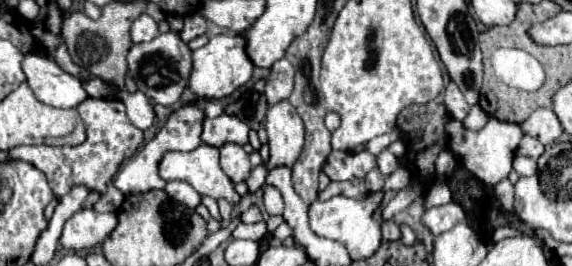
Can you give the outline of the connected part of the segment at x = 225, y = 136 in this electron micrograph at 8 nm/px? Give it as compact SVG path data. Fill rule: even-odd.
M222 113L220 117L204 119L202 141L208 145L216 145L216 147L222 147L224 143L244 145L244 143L248 143L248 131L250 131L250 127L244 121L240 121L234 115Z

